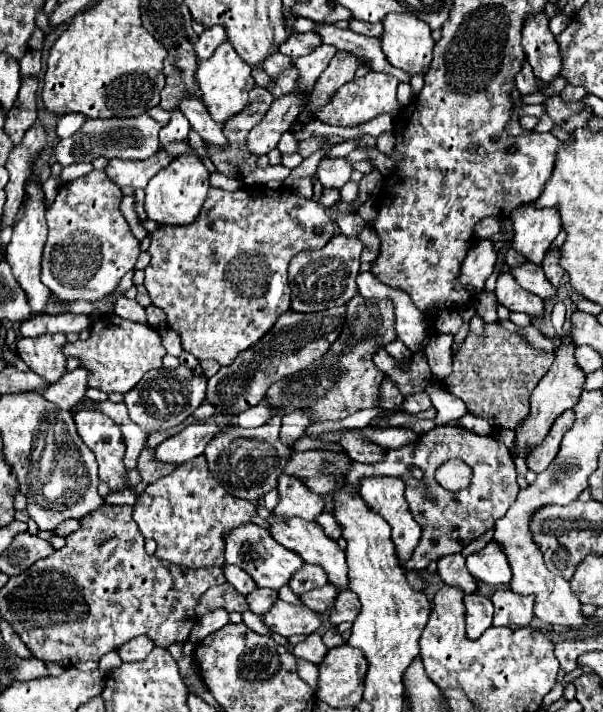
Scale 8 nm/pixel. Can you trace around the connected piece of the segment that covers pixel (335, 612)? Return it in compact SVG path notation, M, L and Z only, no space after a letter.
M343 590L333 604L333 610L329 614L329 622L335 626L341 622L353 622L359 616L359 610L361 610L361 604L359 604L359 598L355 596L355 592Z

